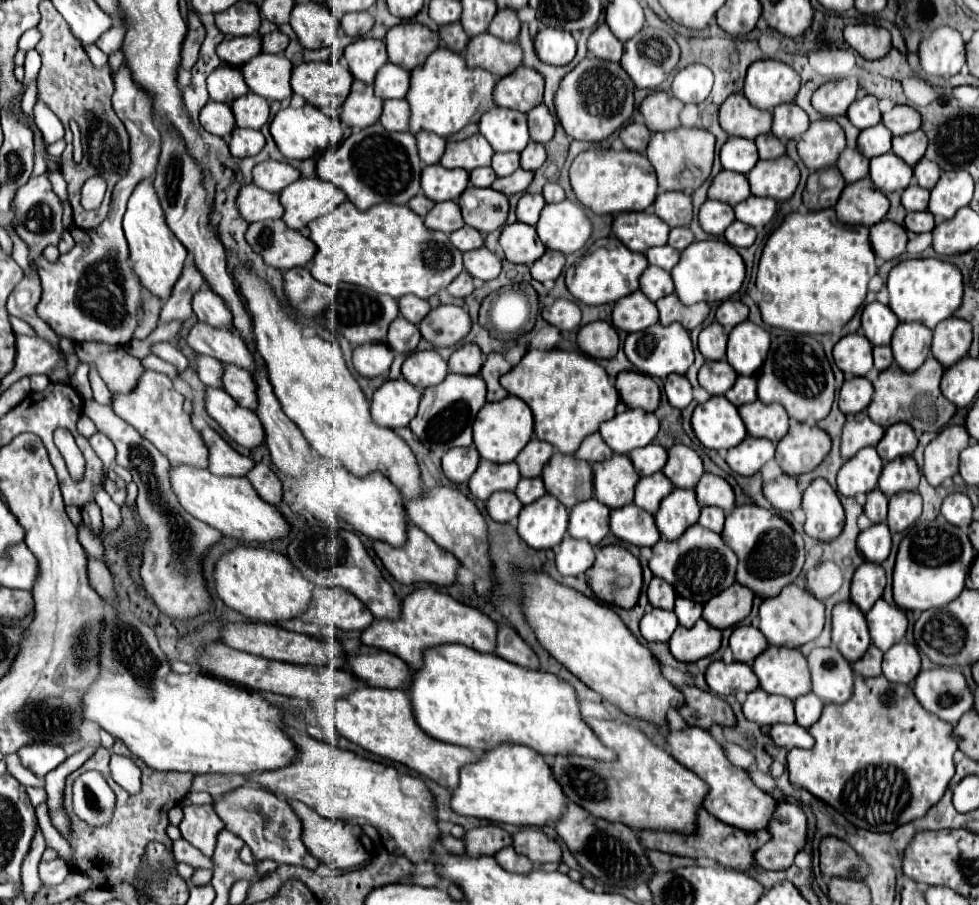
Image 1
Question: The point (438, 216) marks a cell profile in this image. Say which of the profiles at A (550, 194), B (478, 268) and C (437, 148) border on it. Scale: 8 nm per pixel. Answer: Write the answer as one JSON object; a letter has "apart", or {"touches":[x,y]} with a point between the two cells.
{"A":"apart","B":"apart","C":"apart"}

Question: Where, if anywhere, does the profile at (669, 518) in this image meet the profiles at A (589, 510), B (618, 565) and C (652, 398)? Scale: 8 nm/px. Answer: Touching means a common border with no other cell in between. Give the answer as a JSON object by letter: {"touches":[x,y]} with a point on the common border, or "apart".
{"A":"apart","B":"apart","C":"apart"}

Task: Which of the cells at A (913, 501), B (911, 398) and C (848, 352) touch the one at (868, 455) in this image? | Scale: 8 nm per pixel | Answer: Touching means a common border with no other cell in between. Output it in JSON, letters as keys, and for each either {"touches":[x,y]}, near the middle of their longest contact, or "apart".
{"A":"apart","B":"apart","C":"apart"}

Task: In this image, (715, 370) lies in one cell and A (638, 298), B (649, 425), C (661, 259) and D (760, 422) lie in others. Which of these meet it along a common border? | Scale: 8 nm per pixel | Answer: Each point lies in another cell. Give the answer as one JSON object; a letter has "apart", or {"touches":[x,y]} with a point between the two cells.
{"A":"apart","B":"apart","C":"apart","D":"apart"}

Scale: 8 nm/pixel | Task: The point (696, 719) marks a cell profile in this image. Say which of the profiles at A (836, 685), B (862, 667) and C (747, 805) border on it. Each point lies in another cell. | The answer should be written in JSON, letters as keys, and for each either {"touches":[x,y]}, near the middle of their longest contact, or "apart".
{"A":"apart","B":"apart","C":{"touches":[698,726]}}

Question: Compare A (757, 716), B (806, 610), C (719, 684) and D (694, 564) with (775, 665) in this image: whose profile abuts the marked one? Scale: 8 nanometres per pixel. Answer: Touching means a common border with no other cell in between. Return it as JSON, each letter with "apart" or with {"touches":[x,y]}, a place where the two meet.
{"A":{"touches":[775,694]},"B":{"touches":[784,646]},"C":{"touches":[755,674]},"D":"apart"}

